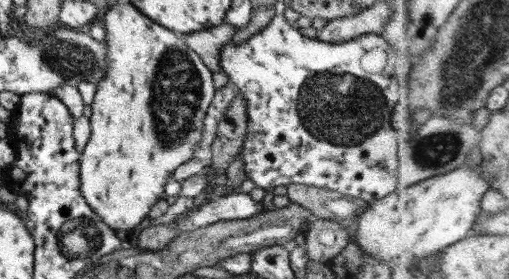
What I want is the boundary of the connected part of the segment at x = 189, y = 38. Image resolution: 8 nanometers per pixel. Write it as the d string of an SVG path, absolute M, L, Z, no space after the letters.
M221 22L214 28L183 34L184 42L197 56L203 64L211 71L223 72L219 65L219 52L222 47L230 42L233 34L241 28L236 28L229 23Z

